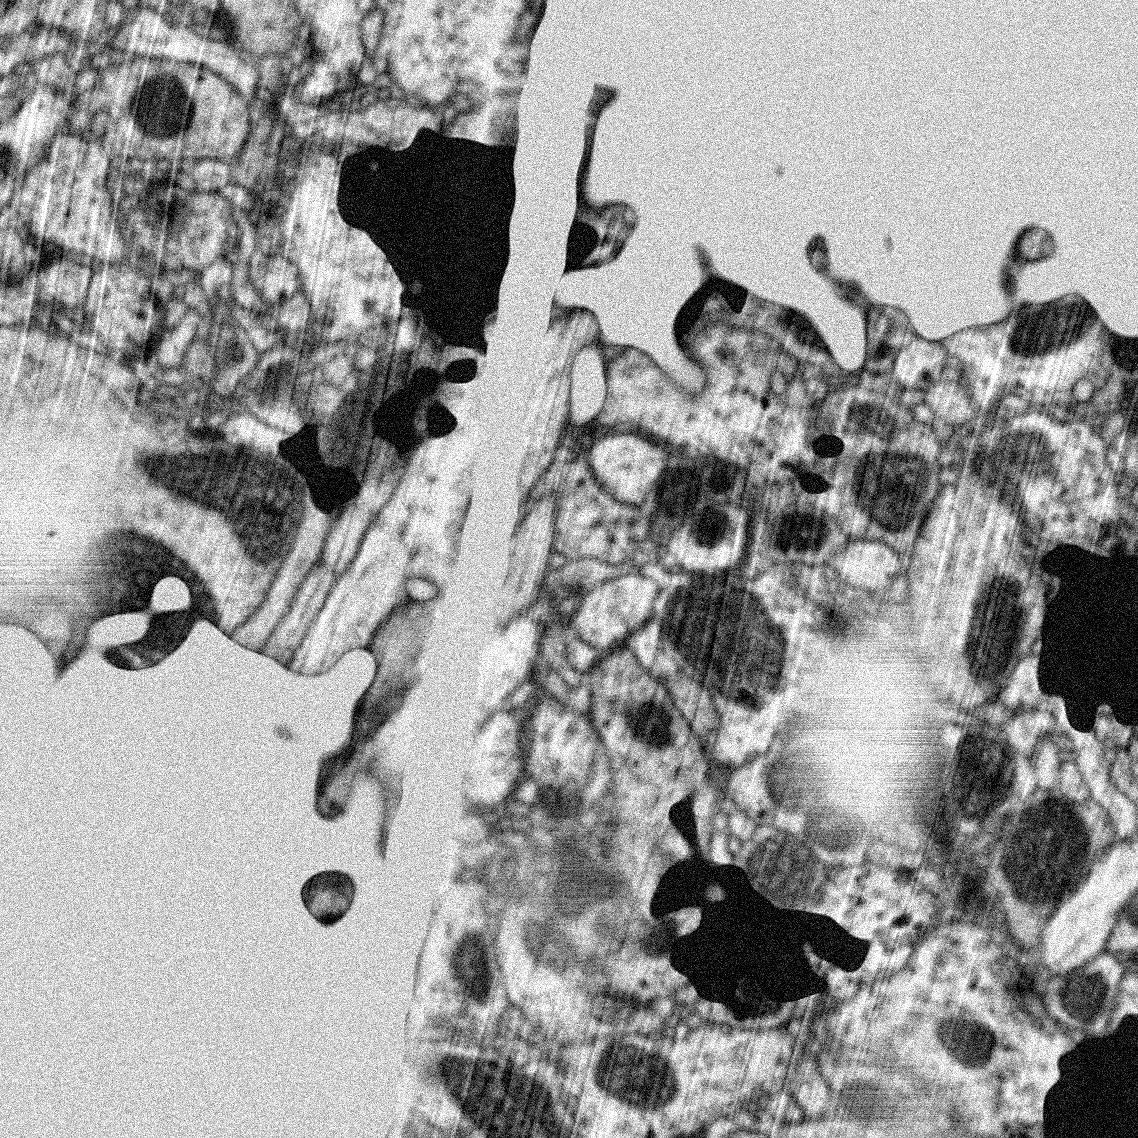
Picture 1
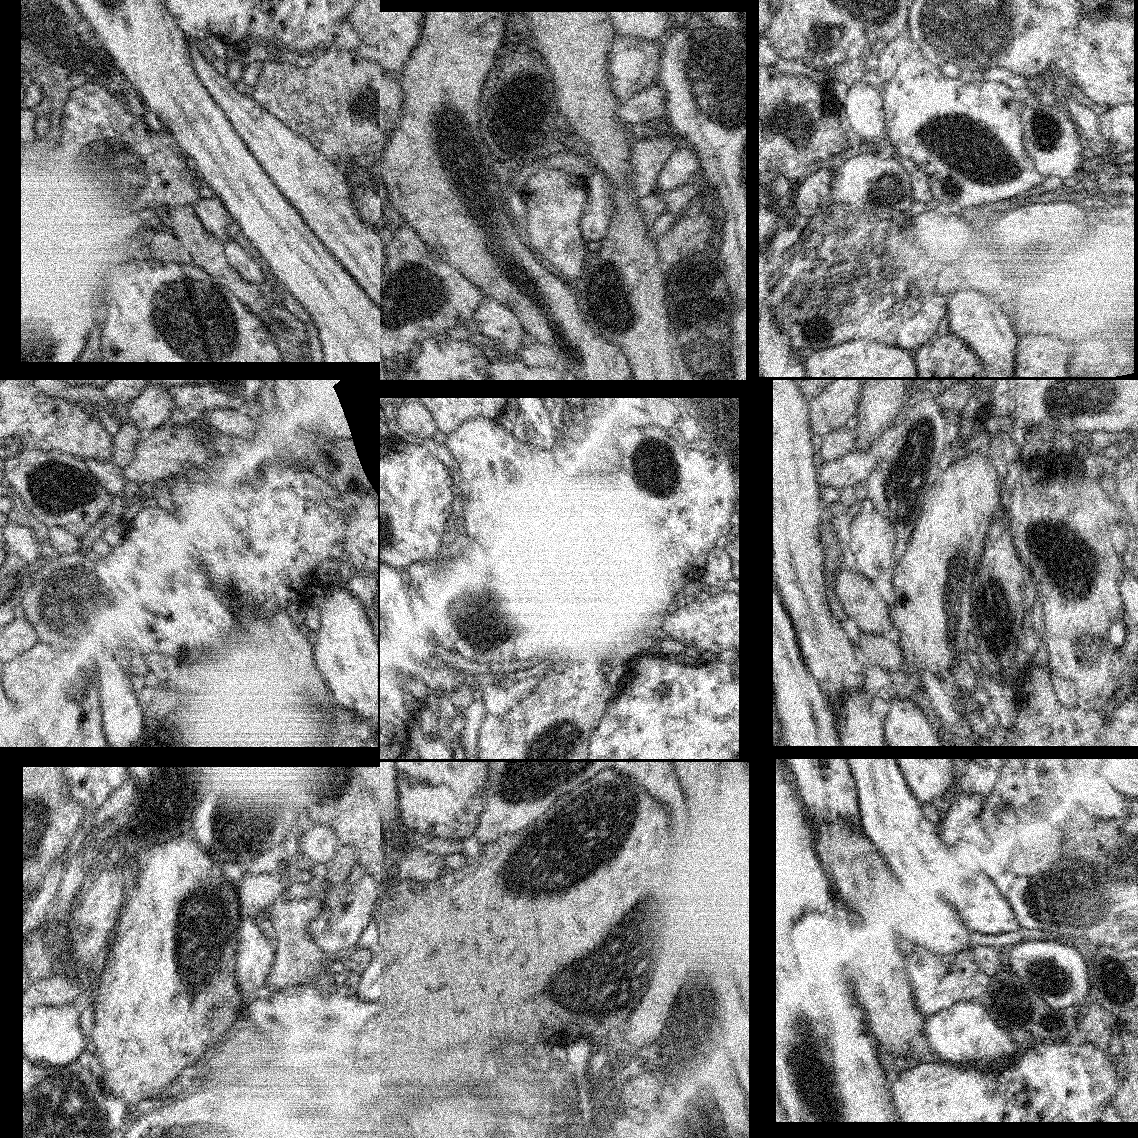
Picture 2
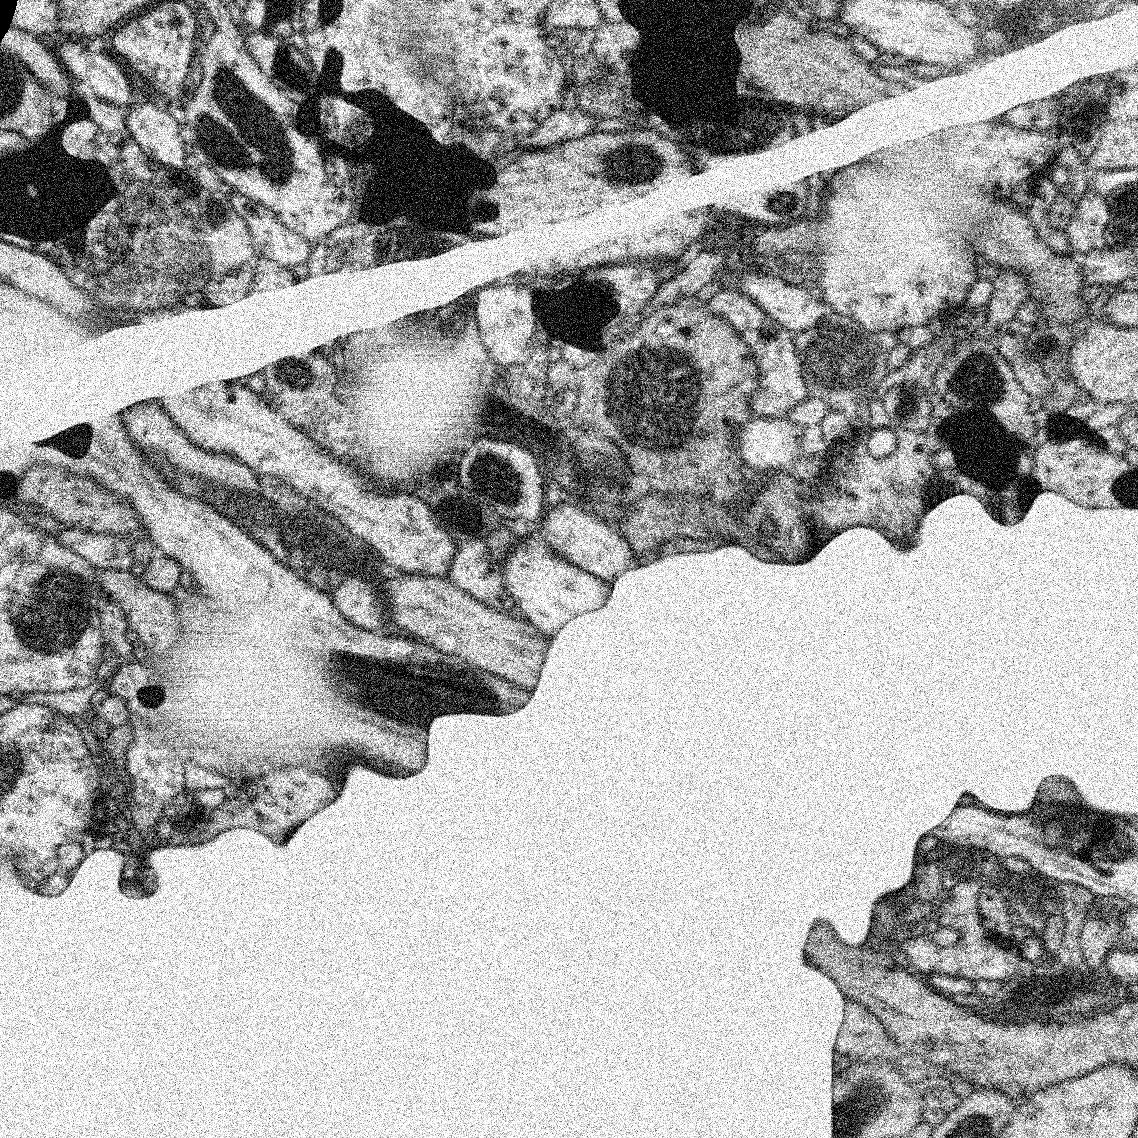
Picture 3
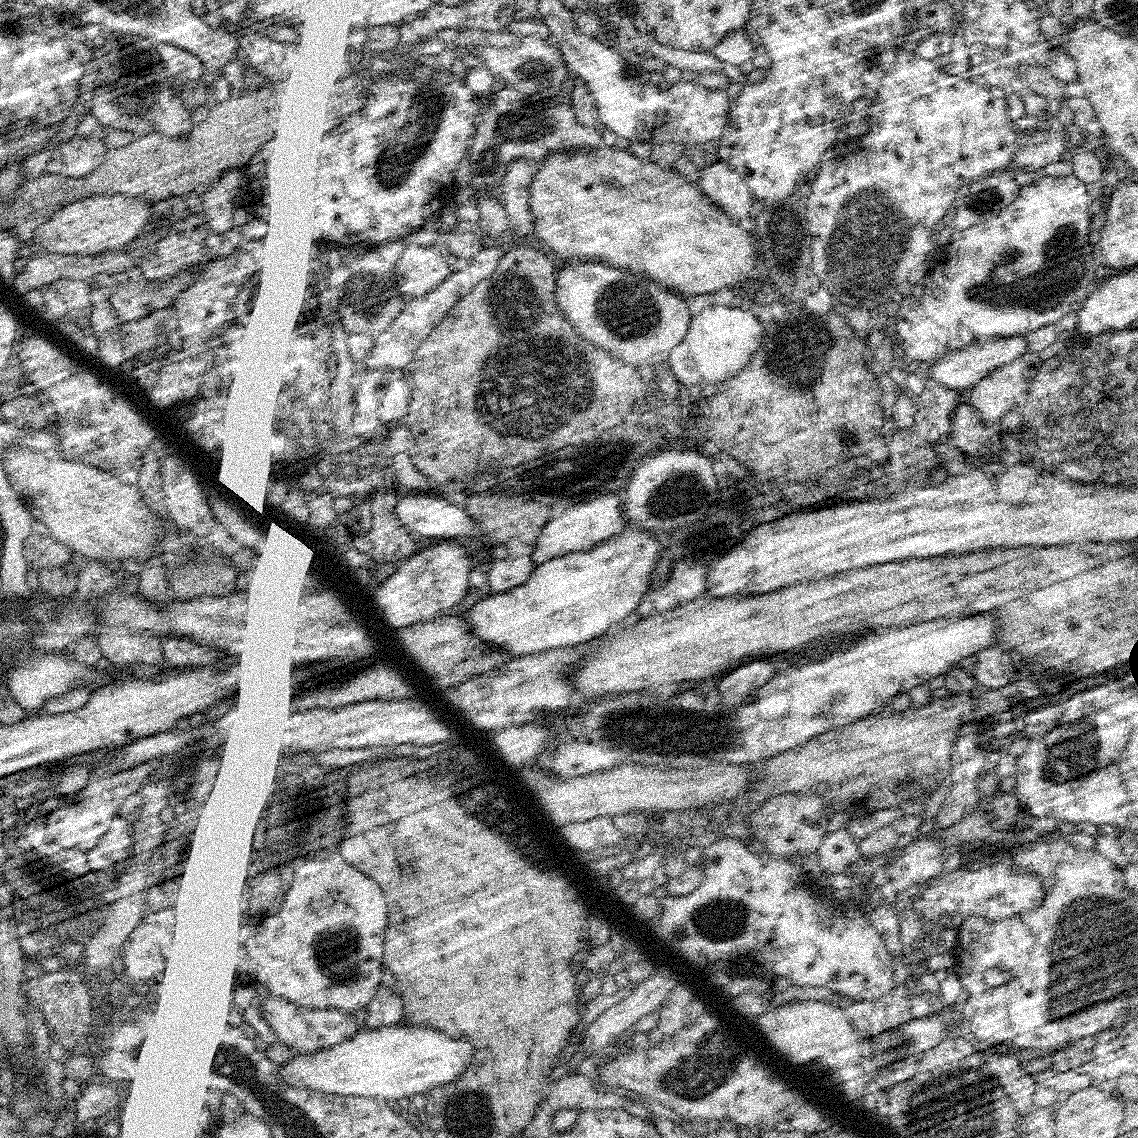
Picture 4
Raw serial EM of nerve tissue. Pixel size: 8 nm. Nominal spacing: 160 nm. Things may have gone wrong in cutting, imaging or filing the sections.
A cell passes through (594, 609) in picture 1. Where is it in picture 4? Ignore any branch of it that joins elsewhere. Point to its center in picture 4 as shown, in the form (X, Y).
(581, 528)

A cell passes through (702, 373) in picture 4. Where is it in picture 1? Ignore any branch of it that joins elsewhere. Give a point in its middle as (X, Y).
(869, 568)

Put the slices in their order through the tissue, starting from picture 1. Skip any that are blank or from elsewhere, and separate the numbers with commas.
1, 2, 3, 4

